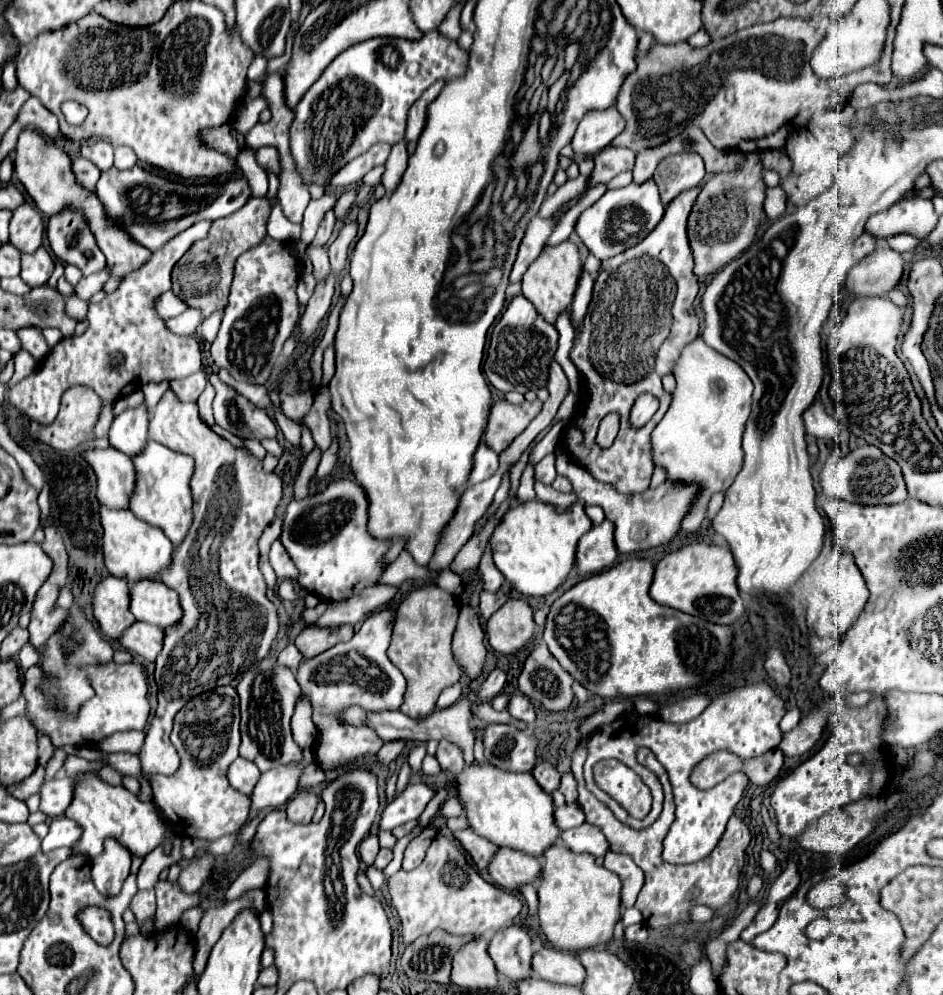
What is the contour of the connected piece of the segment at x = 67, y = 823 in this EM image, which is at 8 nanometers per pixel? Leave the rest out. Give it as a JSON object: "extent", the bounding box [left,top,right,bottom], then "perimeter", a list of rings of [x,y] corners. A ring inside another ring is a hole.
{"extent":[42,816,82,852],"perimeter":[[[60,816],[50,822],[50,830],[48,830],[46,838],[42,840],[42,850],[50,852],[60,846],[72,846],[78,842],[80,836],[82,836],[82,828],[74,820]]]}

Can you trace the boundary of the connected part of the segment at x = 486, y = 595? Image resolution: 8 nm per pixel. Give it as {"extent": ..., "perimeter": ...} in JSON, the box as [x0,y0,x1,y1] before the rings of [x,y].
{"extent":[480,592,510,618],"perimeter":[[[482,592],[480,594],[480,616],[482,618],[488,618],[492,616],[492,612],[496,612],[496,608],[502,608],[504,602],[508,600],[510,596],[504,594],[504,592]]]}

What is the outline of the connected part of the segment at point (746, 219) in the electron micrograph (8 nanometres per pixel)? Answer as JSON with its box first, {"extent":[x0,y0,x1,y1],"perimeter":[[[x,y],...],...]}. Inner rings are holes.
{"extent":[688,154,766,278],"perimeter":[[[748,154],[742,170],[730,176],[712,176],[700,190],[688,216],[688,240],[698,278],[710,276],[740,256],[756,238],[758,226],[766,220],[764,214],[763,168],[758,154]]]}

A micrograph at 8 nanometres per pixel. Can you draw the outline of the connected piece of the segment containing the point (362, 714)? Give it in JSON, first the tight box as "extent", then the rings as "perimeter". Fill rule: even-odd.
{"extent":[342,700,474,766],"perimeter":[[[458,700],[454,706],[444,708],[444,710],[434,710],[430,716],[420,718],[420,720],[402,714],[400,710],[394,710],[394,712],[368,712],[368,710],[360,708],[360,706],[352,706],[352,708],[346,708],[342,712],[342,720],[346,724],[352,724],[352,726],[368,726],[368,728],[372,728],[386,742],[400,740],[400,738],[402,740],[418,740],[418,742],[446,738],[446,740],[450,740],[454,744],[460,744],[460,748],[464,750],[464,760],[466,760],[468,766],[474,762],[474,756],[472,756],[474,736],[472,736],[472,728],[470,728],[470,718],[472,718],[470,700]]]}

